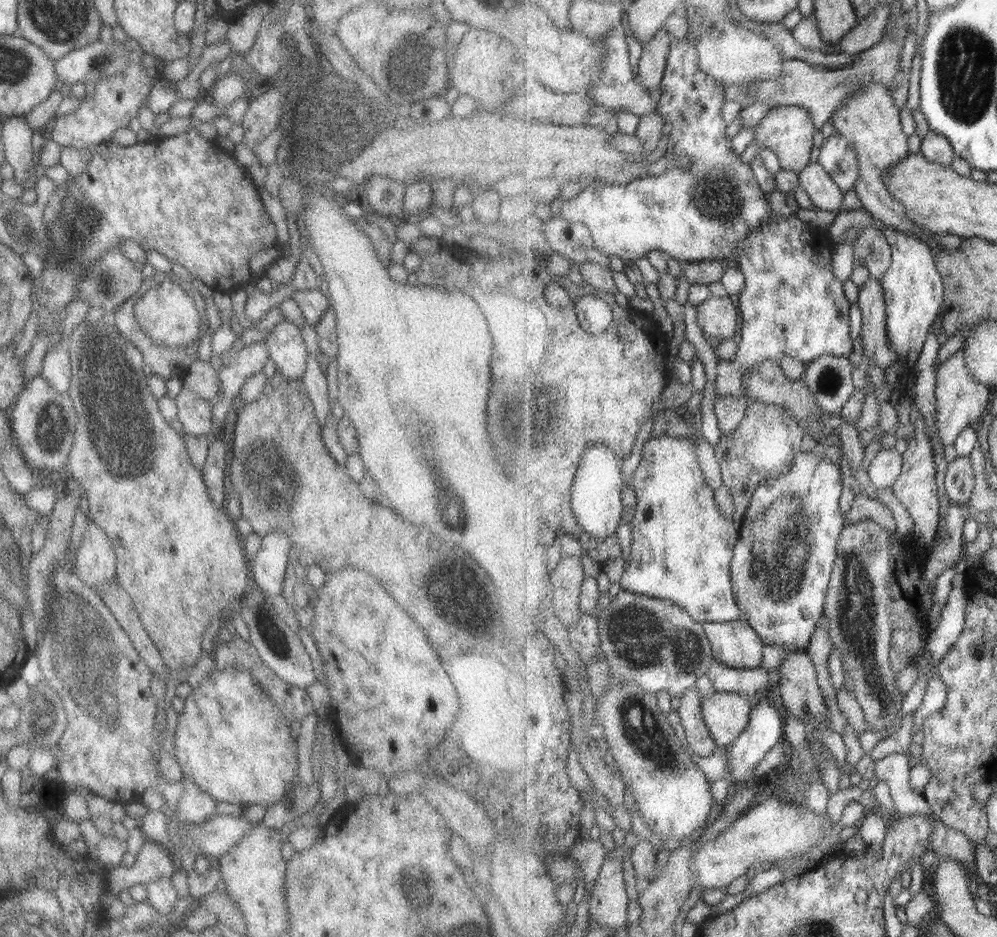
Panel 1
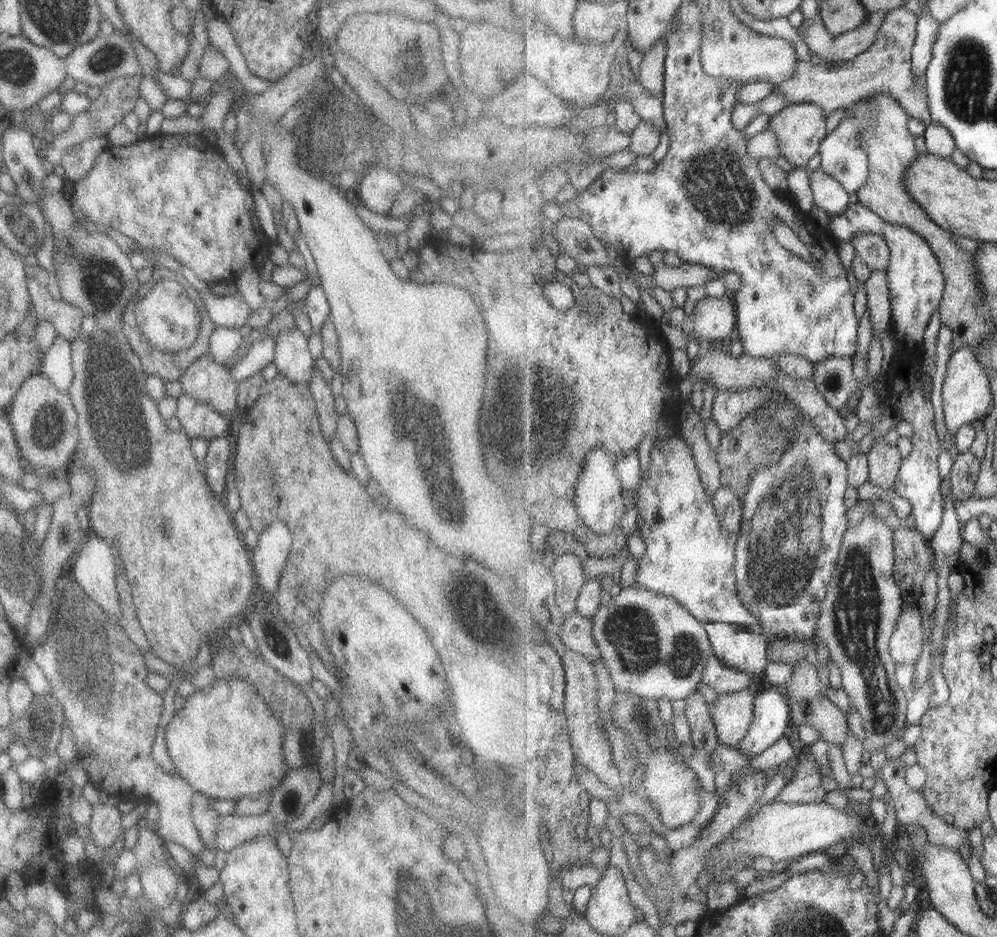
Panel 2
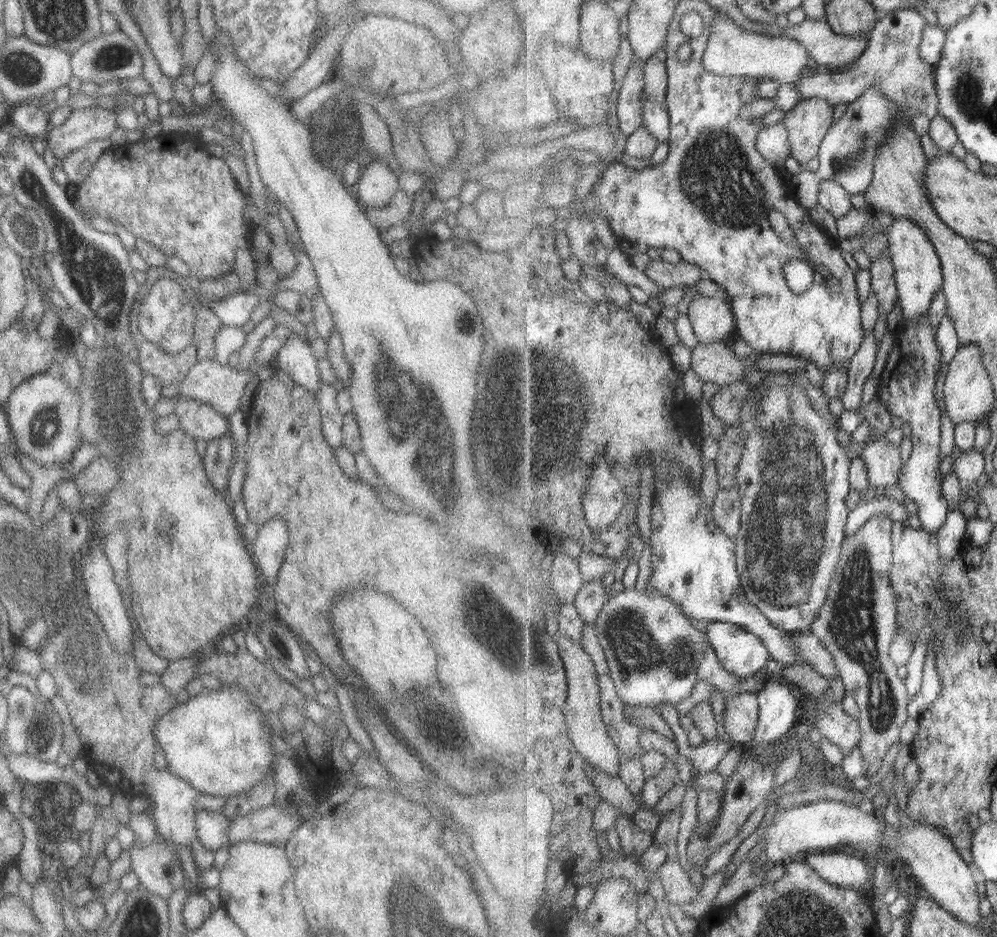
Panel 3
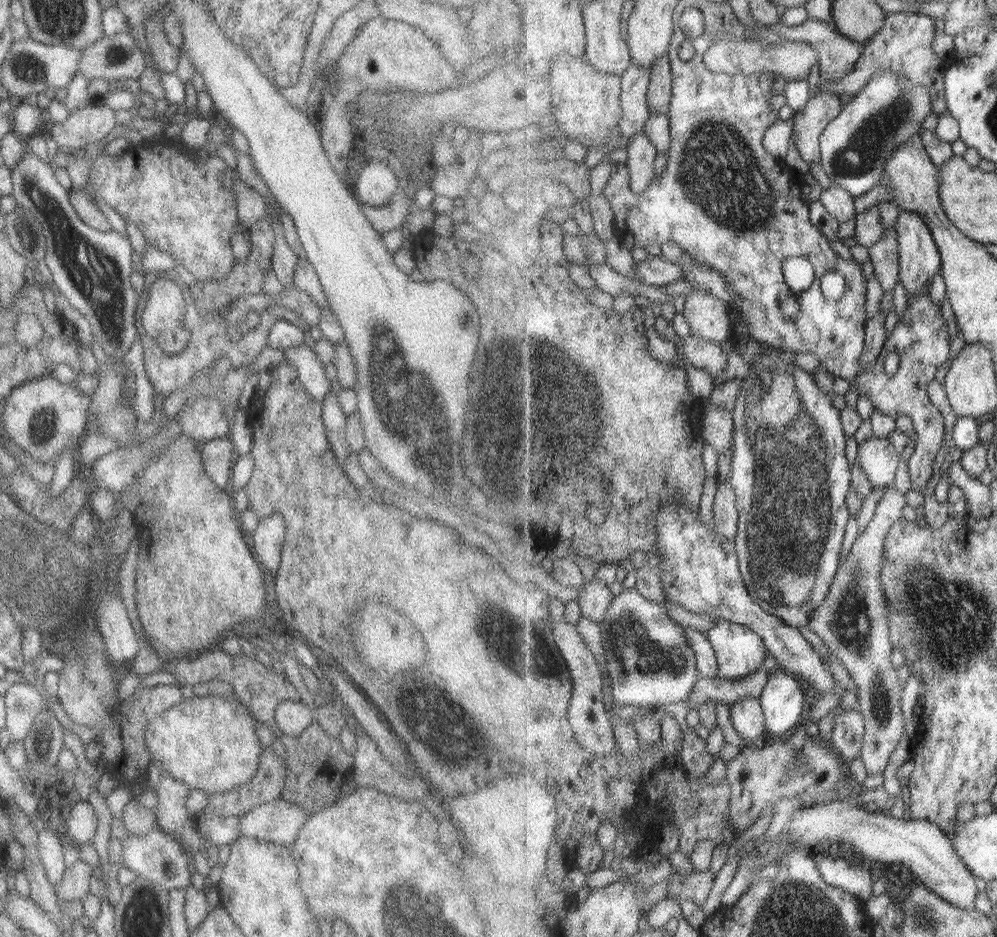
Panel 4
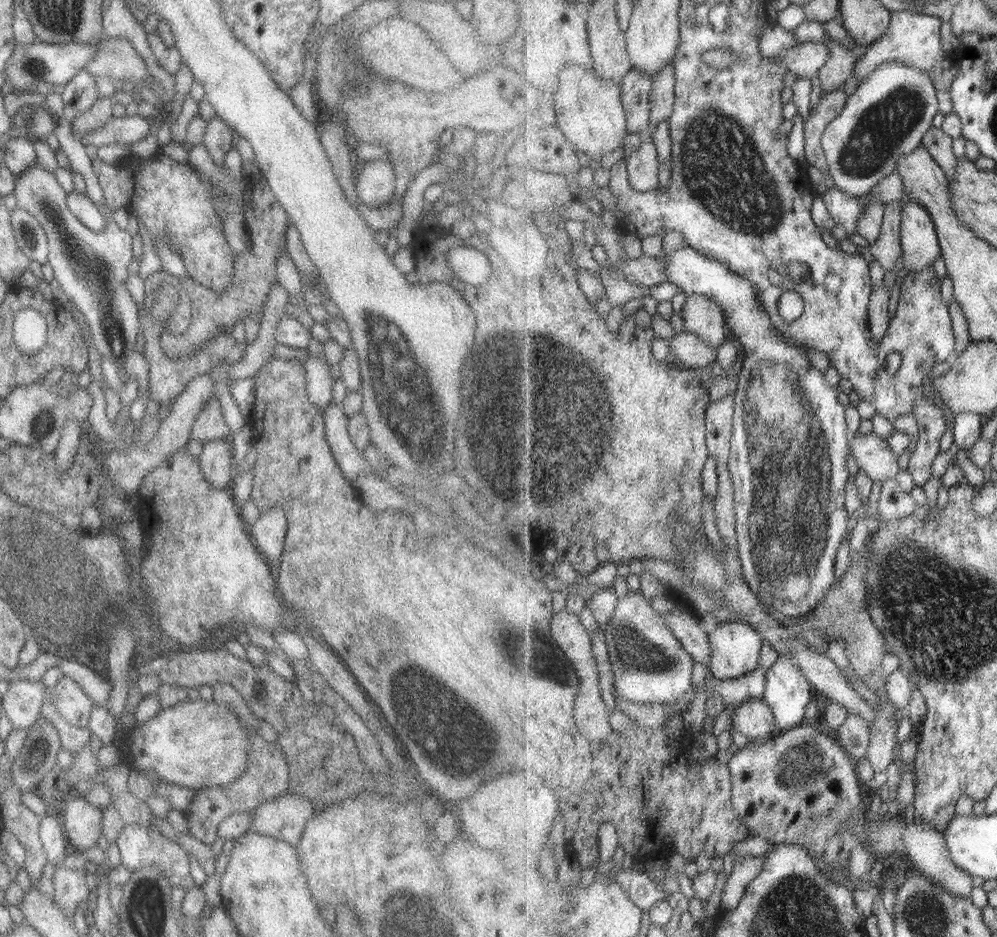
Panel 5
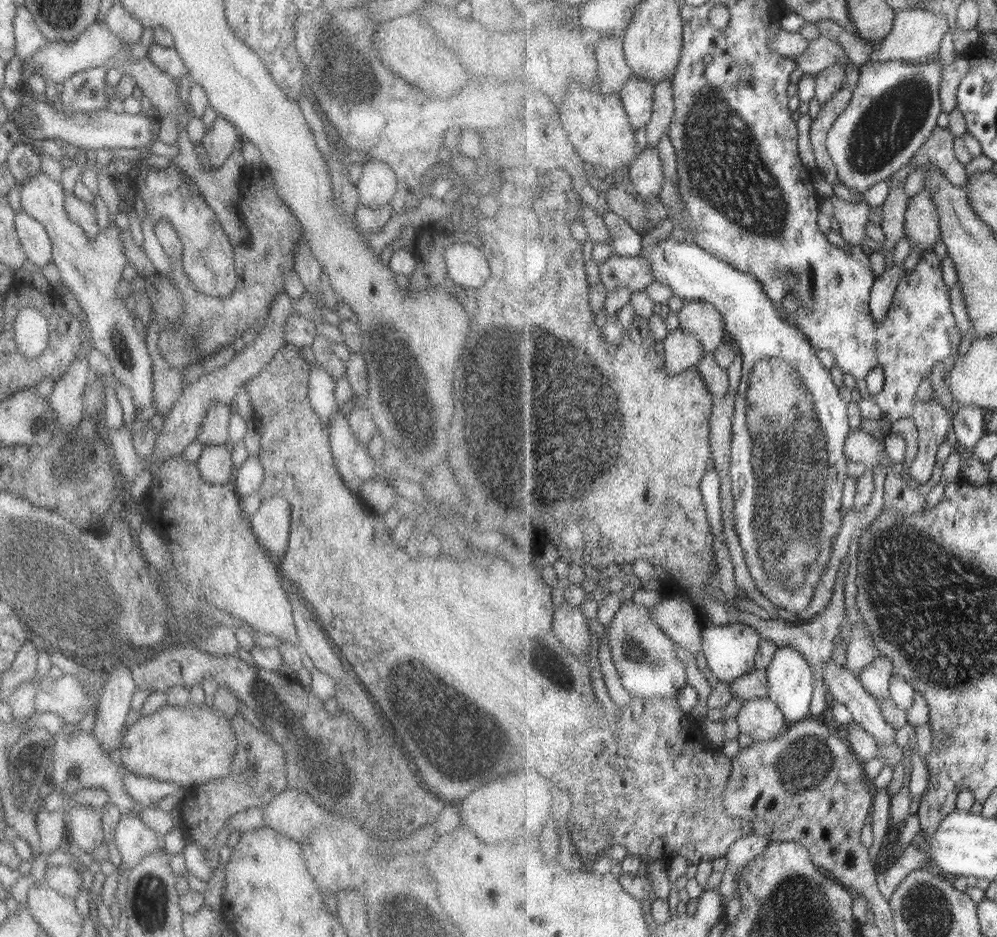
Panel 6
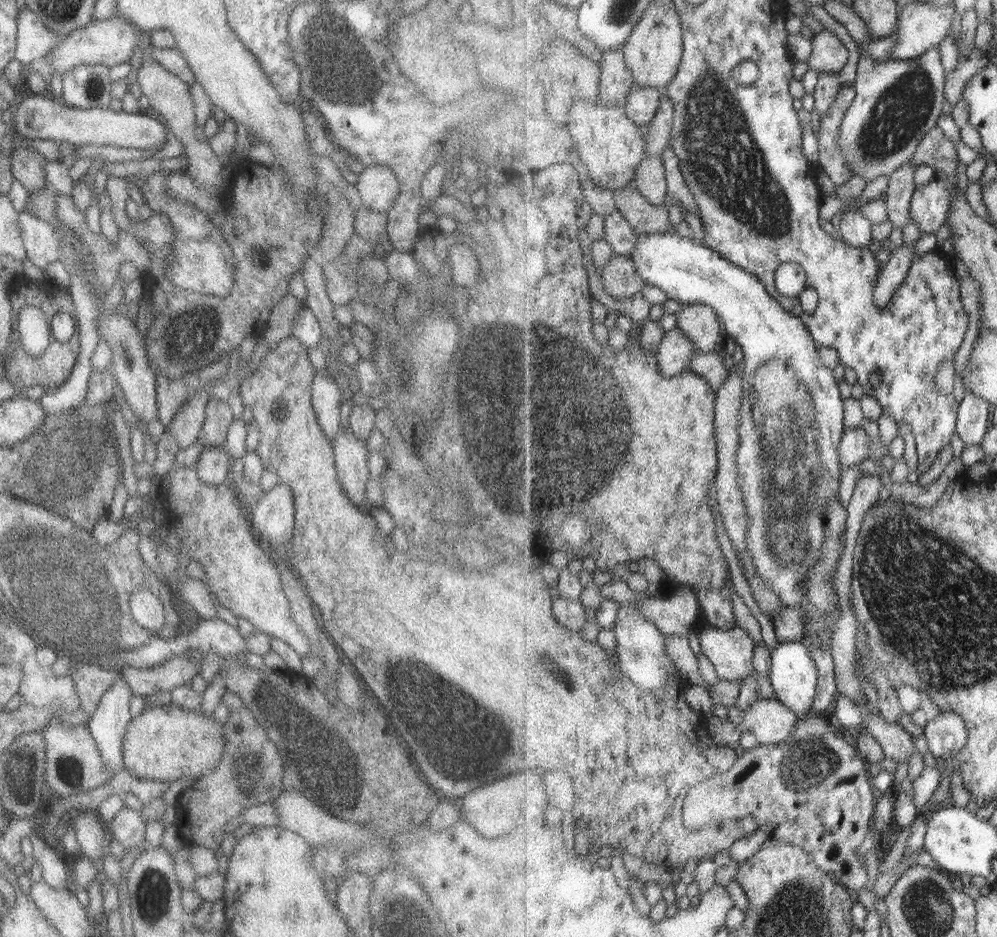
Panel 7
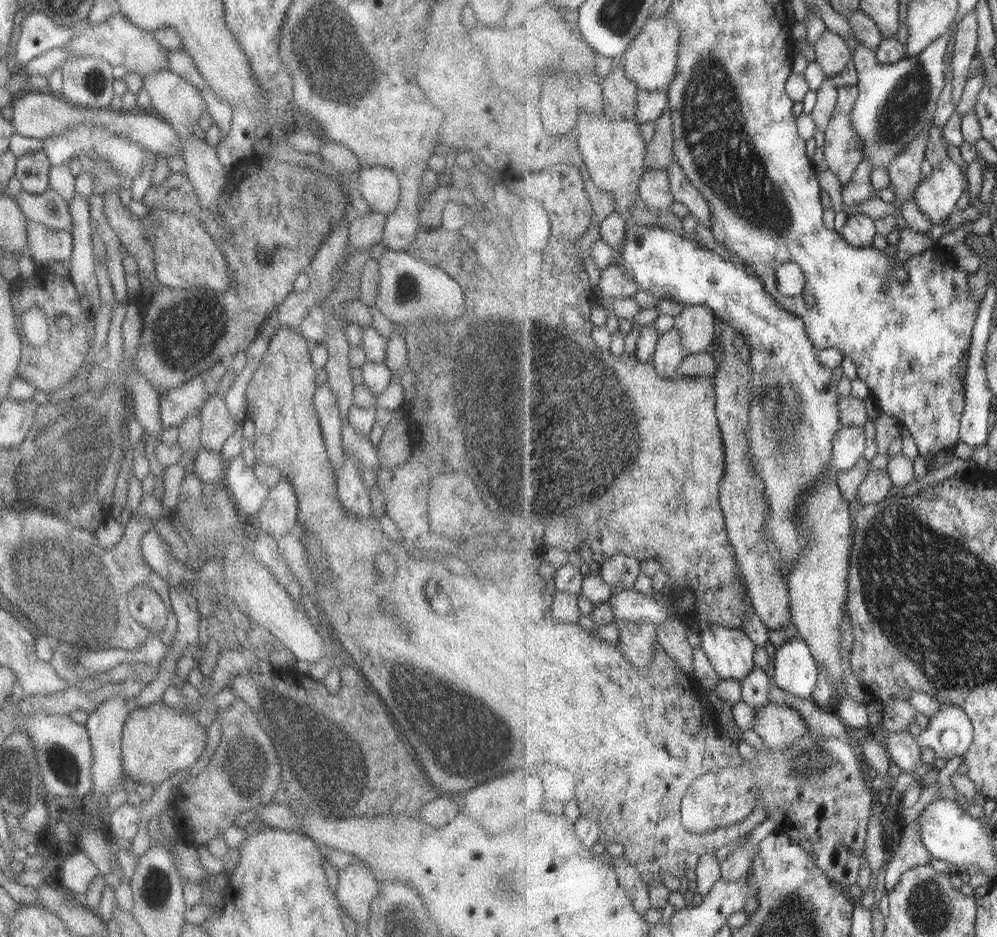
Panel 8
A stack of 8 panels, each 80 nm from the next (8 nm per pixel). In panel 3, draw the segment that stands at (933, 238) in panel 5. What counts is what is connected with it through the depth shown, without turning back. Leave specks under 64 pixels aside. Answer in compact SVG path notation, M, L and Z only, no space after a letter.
M899 219L888 226L888 248L895 265L895 280L898 288L898 304L902 308L904 325L913 320L920 320L930 312L934 298L944 285L942 259L935 250L935 245L927 237L927 232L911 219Z

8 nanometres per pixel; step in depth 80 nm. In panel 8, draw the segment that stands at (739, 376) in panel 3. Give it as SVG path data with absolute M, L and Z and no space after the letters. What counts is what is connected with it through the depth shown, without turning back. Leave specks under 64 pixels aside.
M673 329L660 335L656 351L652 356L653 366L663 377L673 379L688 355L689 352L684 347L681 333Z

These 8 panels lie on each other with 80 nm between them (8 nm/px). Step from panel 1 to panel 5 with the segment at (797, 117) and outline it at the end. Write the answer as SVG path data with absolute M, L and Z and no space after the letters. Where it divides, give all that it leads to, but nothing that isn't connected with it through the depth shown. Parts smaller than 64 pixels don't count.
M843 90L821 96L816 107L810 112L810 117L804 122L804 151L808 164L820 171L829 170L830 160L823 151L822 136L831 123L838 118L849 97Z

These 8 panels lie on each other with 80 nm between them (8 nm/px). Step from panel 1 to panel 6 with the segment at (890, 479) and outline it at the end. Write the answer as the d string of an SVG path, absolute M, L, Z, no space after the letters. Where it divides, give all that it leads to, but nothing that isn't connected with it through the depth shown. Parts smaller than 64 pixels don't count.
M863 429L852 430L849 433L845 450L849 461L863 464L867 471L881 468L885 470L884 472L902 473L902 467L895 464L889 456L884 439L878 439L875 435L863 431Z

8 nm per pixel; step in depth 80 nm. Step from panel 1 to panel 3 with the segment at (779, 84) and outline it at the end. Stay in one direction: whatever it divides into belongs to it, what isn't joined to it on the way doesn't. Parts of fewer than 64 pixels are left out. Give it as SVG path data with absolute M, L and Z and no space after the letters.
M899 9L895 13L886 13L878 20L878 24L870 32L870 39L867 50L848 66L847 72L831 72L826 66L817 65L816 70L811 67L803 69L803 78L797 84L797 91L803 101L810 99L825 99L831 102L831 107L845 102L846 105L861 99L861 96L869 89L873 89L876 83L881 84L883 95L893 102L899 102L901 107L911 107L917 109L921 115L925 115L929 121L938 115L939 91L937 91L937 81L935 81L935 62L923 60L920 53L921 39L924 35L924 28L929 25L927 20L916 12L915 9Z

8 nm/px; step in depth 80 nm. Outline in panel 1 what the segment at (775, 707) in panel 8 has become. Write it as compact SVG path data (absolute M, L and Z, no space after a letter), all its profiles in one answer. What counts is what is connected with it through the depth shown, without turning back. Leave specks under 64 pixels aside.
M716 691L713 695L705 696L703 700L703 715L705 722L712 732L718 746L730 747L743 734L750 724L754 701L743 698L739 693Z

